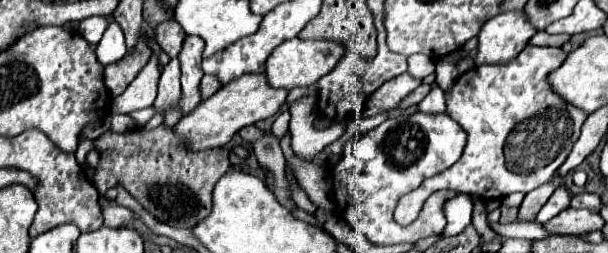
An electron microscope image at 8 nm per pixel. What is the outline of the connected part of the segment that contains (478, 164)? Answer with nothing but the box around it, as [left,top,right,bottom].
[394,45,586,226]

